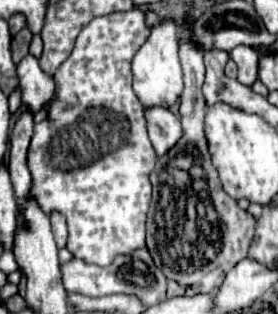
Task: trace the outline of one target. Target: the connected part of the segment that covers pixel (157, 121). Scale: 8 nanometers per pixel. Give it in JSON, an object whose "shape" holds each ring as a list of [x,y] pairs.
{"shape":[[[151,108],[145,112],[147,118],[147,128],[149,128],[149,138],[159,156],[167,154],[183,136],[181,122],[171,110],[167,108]]]}

